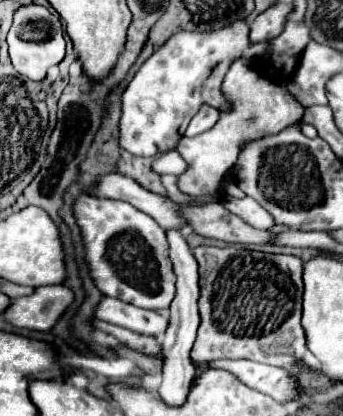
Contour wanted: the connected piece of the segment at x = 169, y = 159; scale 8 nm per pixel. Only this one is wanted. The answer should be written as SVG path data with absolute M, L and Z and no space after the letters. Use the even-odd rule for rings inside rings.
M169 151L169 153L159 155L159 157L153 161L151 169L153 169L155 173L159 173L159 175L163 175L163 173L181 175L181 173L187 169L187 163L183 163L183 159L181 159L181 155L179 155L177 151Z

